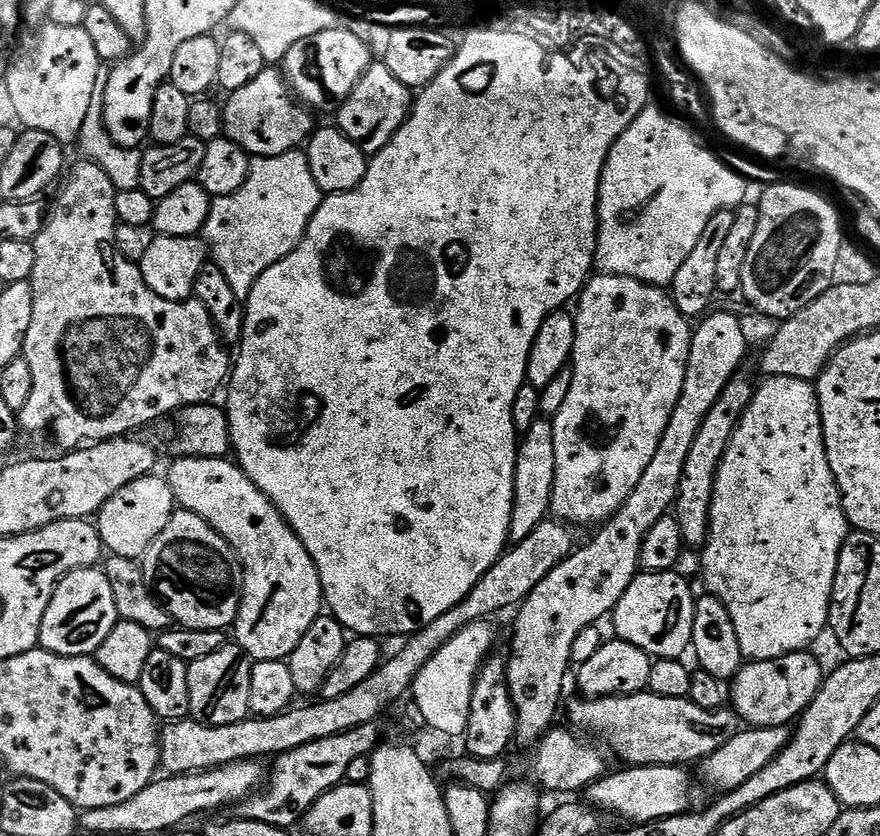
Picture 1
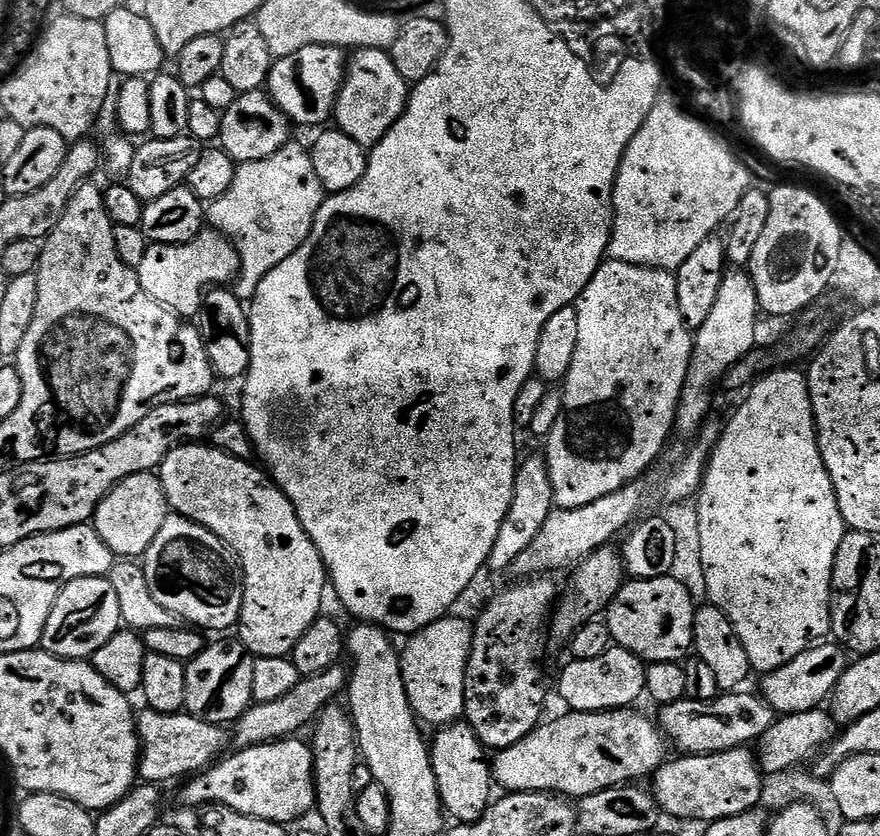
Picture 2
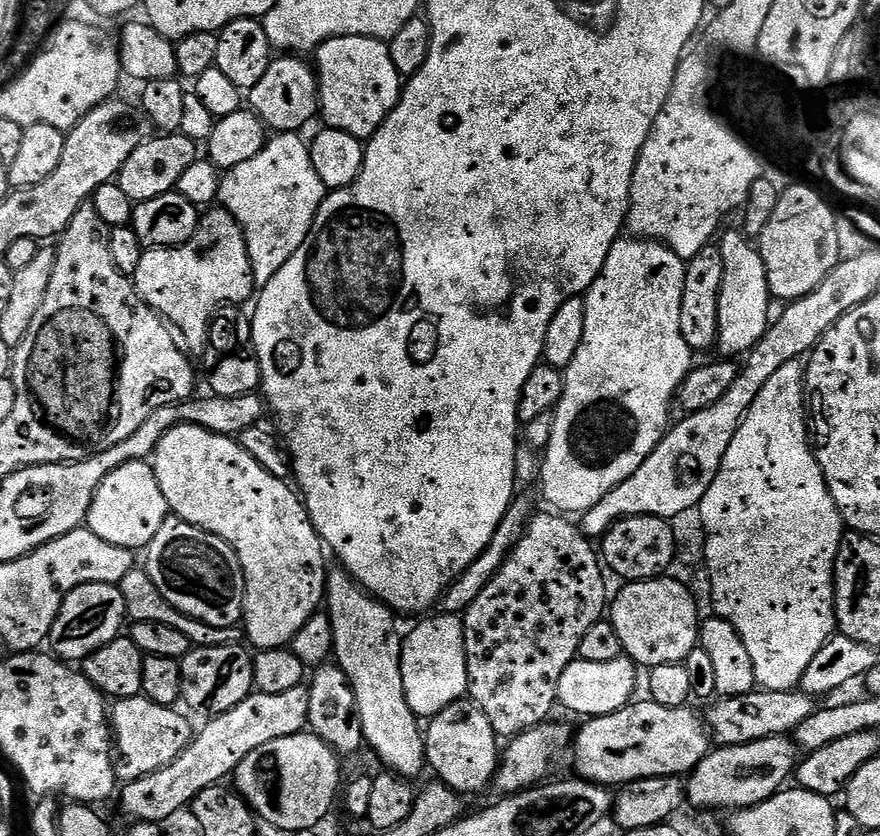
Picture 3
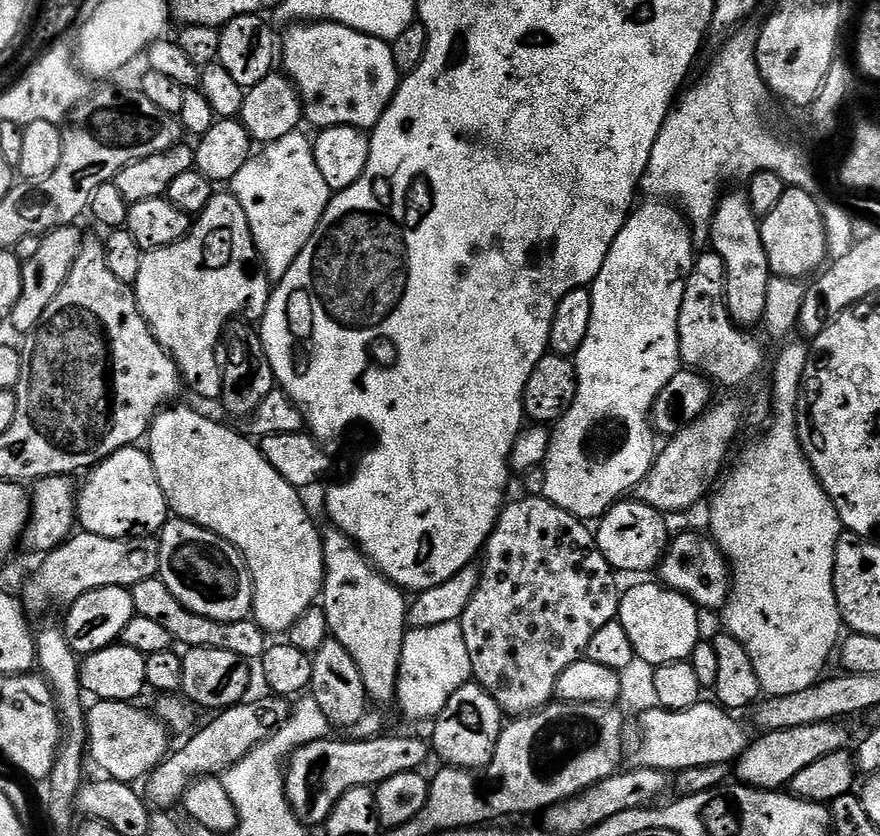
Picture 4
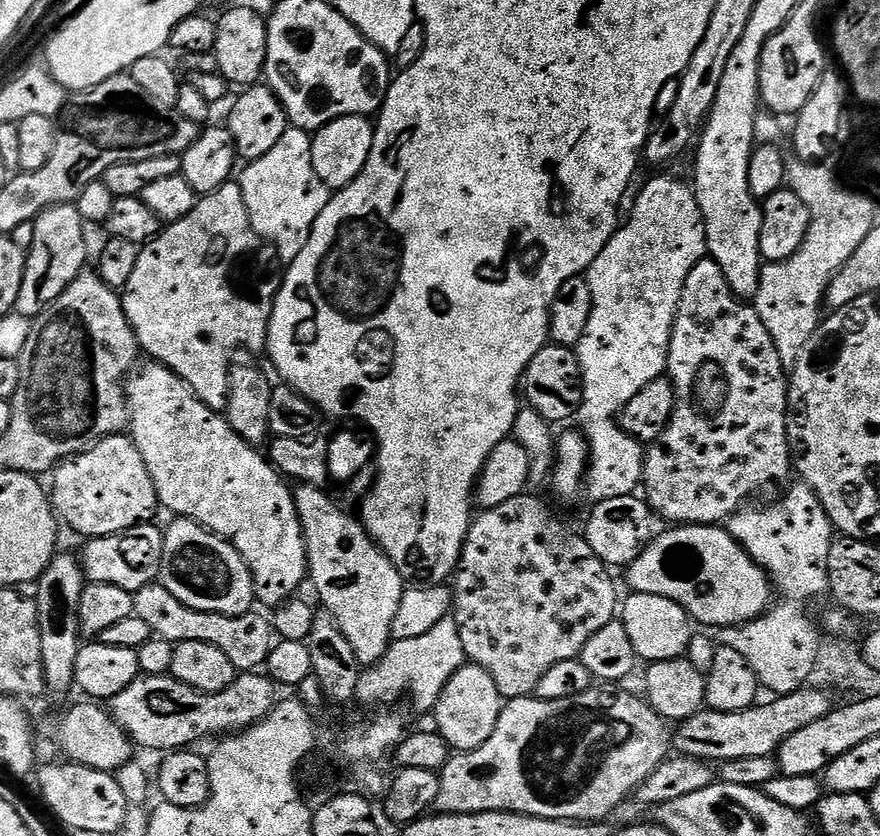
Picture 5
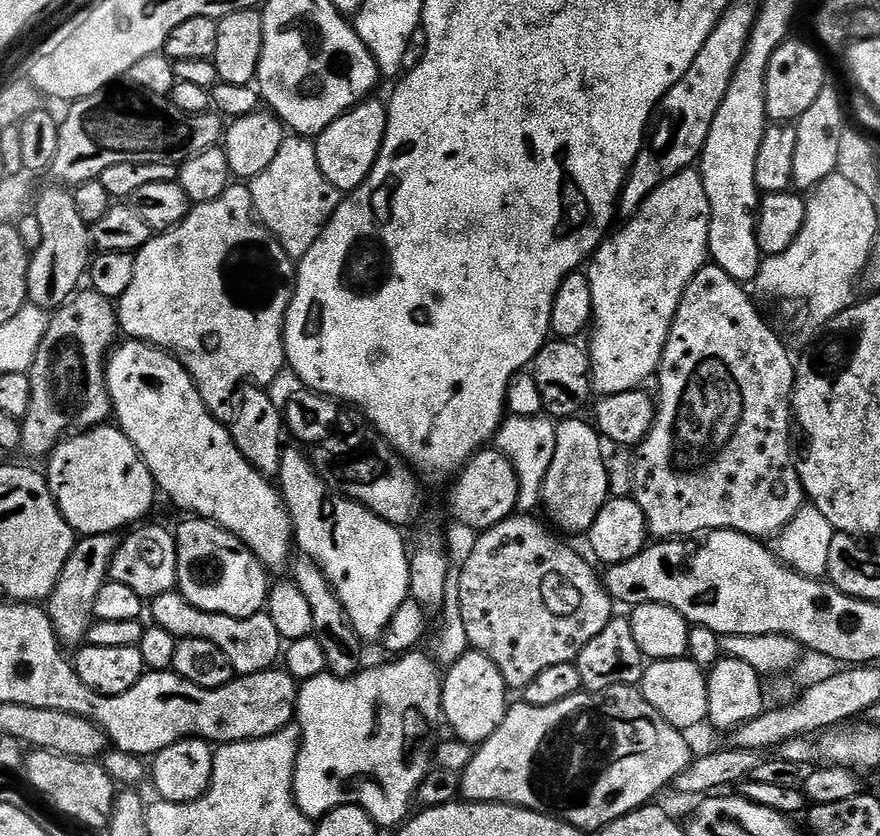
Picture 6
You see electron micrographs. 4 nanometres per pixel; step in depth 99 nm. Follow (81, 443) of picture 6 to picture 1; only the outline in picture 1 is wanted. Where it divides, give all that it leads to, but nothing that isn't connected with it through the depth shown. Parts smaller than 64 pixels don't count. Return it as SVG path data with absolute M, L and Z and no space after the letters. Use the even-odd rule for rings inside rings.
M153 474L130 482L130 486L122 486L118 494L111 496L102 505L94 523L100 532L100 541L111 555L139 561L156 541L158 534L166 530L172 513L177 511L177 508L167 479L163 475Z

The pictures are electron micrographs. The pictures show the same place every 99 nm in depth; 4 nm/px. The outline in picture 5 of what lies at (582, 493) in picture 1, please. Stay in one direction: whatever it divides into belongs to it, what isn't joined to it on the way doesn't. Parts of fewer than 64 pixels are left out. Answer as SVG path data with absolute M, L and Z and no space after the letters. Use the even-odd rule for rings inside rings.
M660 176L637 194L632 217L623 221L610 238L606 250L602 250L602 254L598 254L596 261L588 267L586 279L592 295L590 326L586 326L586 334L574 351L584 371L584 401L580 407L578 428L588 440L591 461L586 492L593 496L593 501L630 496L641 487L646 448L623 431L618 417L636 394L665 375L682 286L686 286L690 270L694 270L699 260L707 256L708 235L695 191L680 180L667 180Z

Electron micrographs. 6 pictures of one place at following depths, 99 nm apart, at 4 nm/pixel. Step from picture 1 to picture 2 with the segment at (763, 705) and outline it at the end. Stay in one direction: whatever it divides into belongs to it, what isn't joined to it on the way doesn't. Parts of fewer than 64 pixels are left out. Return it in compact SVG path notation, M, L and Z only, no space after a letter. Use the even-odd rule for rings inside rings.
M821 642L815 648L807 648L798 658L794 658L774 672L769 672L763 677L764 701L777 714L789 716L802 714L806 710L821 707L835 693L842 674L848 668L850 656L841 645L835 642Z

